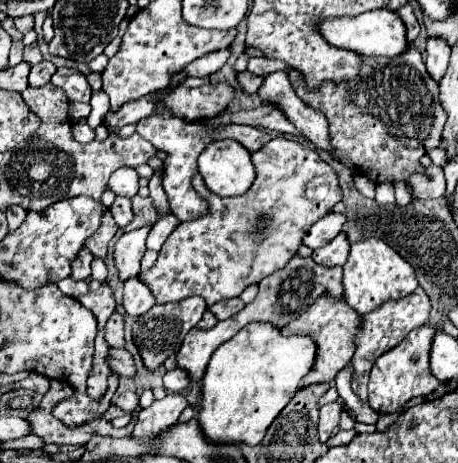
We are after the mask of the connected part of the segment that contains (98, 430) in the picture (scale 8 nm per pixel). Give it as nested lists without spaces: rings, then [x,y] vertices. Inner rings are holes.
[[[51,380],[51,388],[49,392],[43,396],[43,400],[39,402],[37,408],[33,408],[29,412],[29,416],[25,418],[31,426],[31,432],[29,434],[35,434],[39,436],[45,444],[69,444],[69,446],[83,446],[89,436],[111,436],[111,438],[125,438],[125,436],[131,436],[131,430],[133,430],[133,424],[135,420],[129,422],[127,428],[113,428],[111,422],[107,422],[105,418],[97,418],[97,420],[91,420],[79,428],[67,428],[65,424],[61,424],[59,420],[55,420],[51,416],[51,408],[57,404],[57,400],[63,400],[67,396],[71,396],[71,388],[61,382],[61,380]]]

